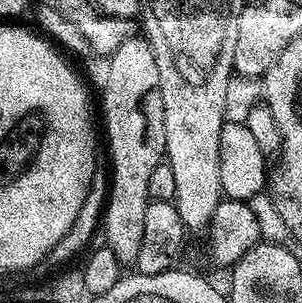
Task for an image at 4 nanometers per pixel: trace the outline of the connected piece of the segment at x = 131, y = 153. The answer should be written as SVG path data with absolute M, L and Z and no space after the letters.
M145 36L130 37L119 40L115 44L113 53L109 54L108 61L110 66L106 69L106 86L102 89L102 117L106 120L106 137L104 133L104 141L110 144L110 169L112 176L108 181L108 196L104 206L104 229L106 225L106 241L105 244L110 250L118 256L118 260L123 263L137 262L138 252L140 251L140 239L144 239L144 211L146 206L150 204L150 192L148 191L148 179L152 179L152 171L156 171L156 167L163 164L166 155L166 136L164 135L164 99L160 95L160 71L156 67L156 55L152 55L152 47L146 41Z

